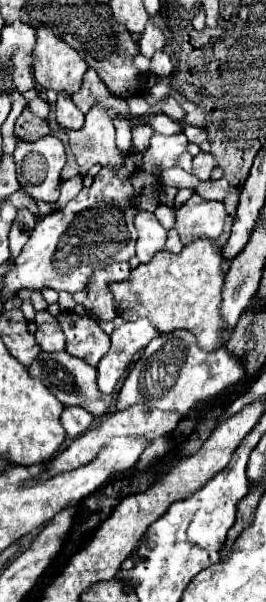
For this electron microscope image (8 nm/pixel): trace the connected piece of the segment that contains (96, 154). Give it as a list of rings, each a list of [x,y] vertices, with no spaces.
[[[98,106],[86,114],[86,124],[82,130],[68,132],[68,142],[82,174],[94,164],[100,164],[102,168],[108,166],[110,170],[120,170],[124,166],[126,154],[116,146],[114,138],[112,118]]]

